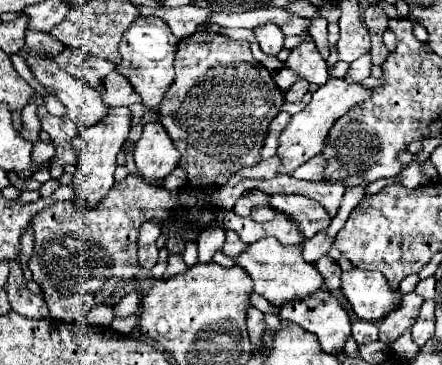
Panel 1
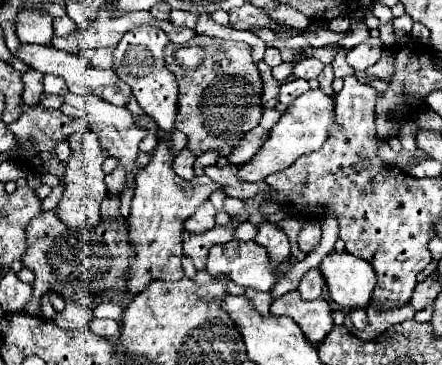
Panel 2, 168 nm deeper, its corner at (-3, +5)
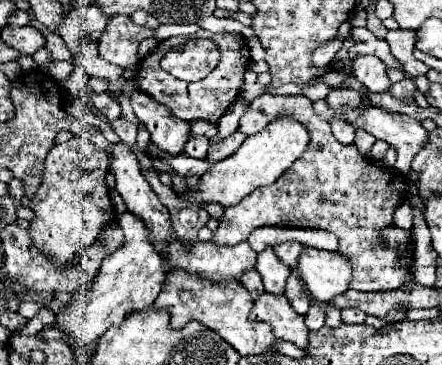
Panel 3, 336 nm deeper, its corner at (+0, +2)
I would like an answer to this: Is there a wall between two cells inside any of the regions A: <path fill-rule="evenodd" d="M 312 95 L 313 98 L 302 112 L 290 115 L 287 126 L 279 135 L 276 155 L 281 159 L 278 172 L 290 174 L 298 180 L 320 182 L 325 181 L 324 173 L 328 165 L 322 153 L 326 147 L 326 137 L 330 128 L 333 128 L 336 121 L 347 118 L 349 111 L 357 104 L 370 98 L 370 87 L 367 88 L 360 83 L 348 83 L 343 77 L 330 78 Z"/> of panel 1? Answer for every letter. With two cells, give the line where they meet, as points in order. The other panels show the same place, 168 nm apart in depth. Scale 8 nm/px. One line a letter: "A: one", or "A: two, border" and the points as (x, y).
A: two, border (321, 154), (313, 155), (290, 174)

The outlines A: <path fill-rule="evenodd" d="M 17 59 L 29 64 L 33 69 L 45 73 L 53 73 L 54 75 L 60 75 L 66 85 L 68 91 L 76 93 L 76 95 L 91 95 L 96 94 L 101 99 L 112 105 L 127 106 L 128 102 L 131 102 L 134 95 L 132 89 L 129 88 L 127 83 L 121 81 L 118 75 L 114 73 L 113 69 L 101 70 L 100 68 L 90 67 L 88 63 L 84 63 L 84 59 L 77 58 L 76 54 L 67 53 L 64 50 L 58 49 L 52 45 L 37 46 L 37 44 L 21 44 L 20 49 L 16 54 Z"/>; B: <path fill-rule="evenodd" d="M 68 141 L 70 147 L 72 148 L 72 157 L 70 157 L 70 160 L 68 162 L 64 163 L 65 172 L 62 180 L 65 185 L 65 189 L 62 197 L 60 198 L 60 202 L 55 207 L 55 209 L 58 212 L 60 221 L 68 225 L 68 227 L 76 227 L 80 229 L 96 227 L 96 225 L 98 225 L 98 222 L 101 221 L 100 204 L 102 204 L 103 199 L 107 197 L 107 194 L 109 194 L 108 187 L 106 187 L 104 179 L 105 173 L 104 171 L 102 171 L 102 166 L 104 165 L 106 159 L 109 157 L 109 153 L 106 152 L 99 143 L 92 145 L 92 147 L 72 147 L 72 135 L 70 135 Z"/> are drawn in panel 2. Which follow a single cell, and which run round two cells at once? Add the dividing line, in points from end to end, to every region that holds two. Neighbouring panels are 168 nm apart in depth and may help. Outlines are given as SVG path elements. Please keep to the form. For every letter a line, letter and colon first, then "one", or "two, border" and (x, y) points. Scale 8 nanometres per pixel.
A: one
B: one

